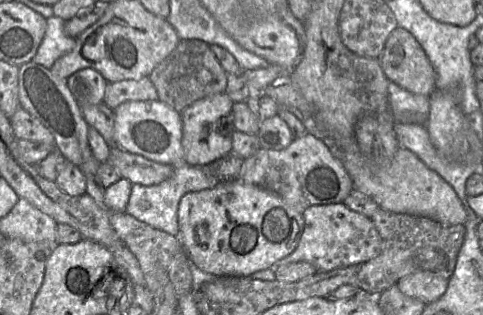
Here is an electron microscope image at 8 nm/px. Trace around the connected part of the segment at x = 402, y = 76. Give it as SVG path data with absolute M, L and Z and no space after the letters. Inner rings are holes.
M393 30L378 60L388 80L408 92L429 96L436 90L433 65L409 31Z

